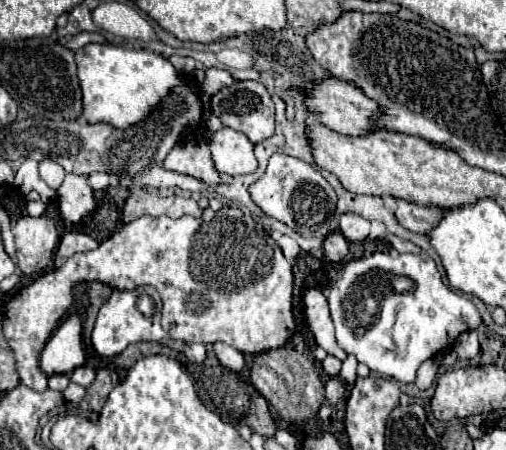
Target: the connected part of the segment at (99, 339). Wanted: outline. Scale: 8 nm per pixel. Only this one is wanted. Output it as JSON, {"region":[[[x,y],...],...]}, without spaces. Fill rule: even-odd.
{"region":[[[141,285],[131,291],[113,289],[109,301],[101,307],[97,315],[91,341],[95,351],[105,357],[117,355],[129,343],[139,343],[139,341],[157,341],[167,345],[167,333],[161,327],[161,299],[157,289],[151,285]]]}

